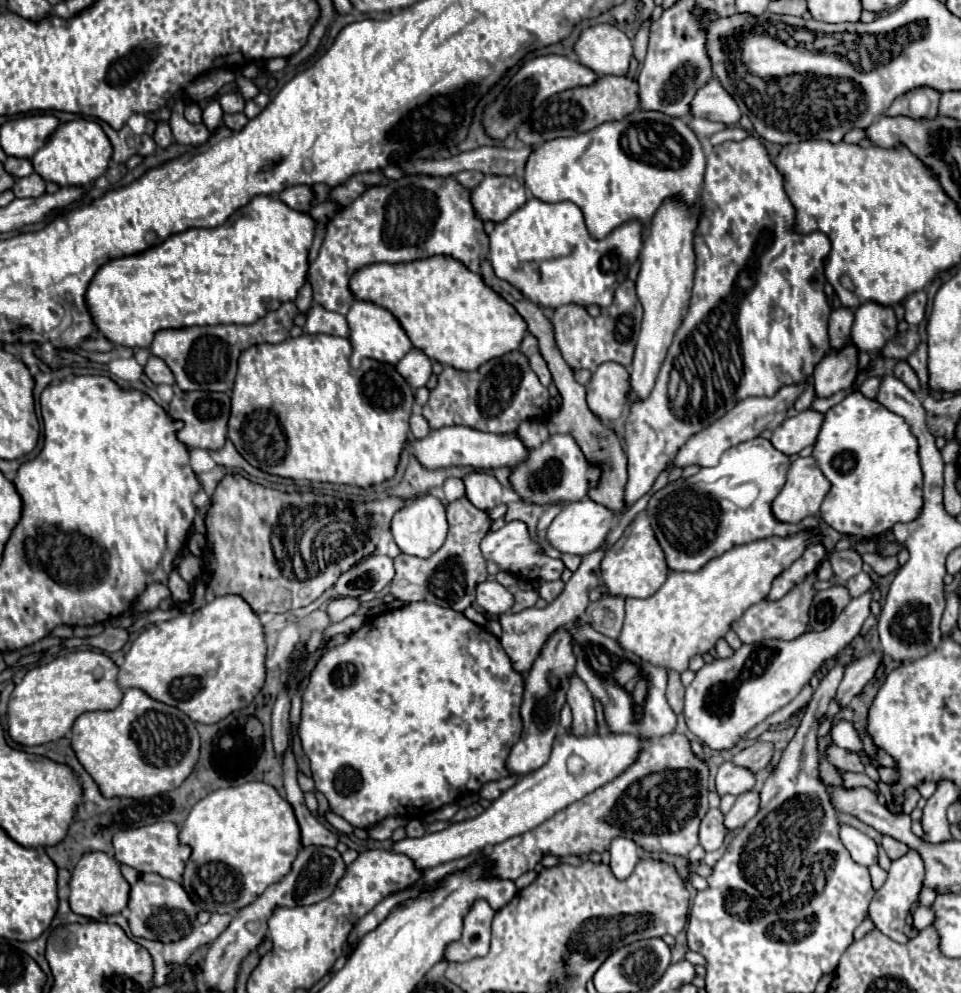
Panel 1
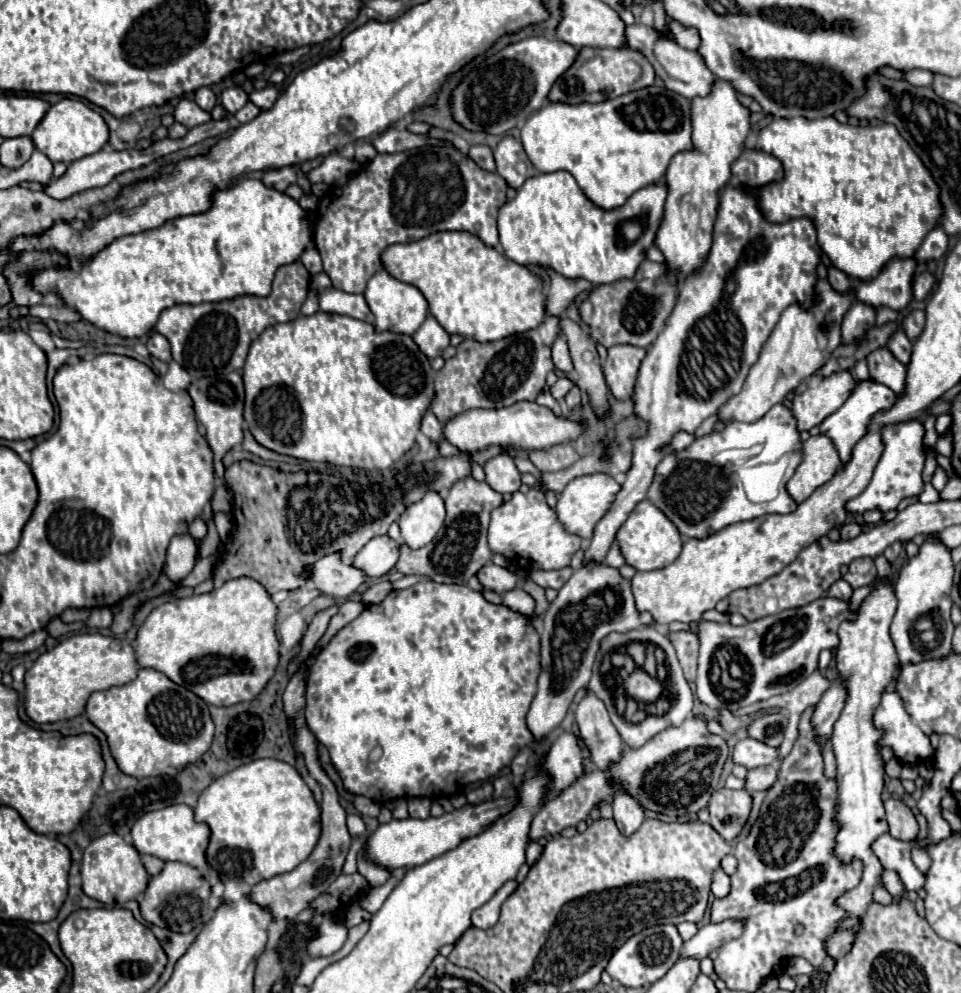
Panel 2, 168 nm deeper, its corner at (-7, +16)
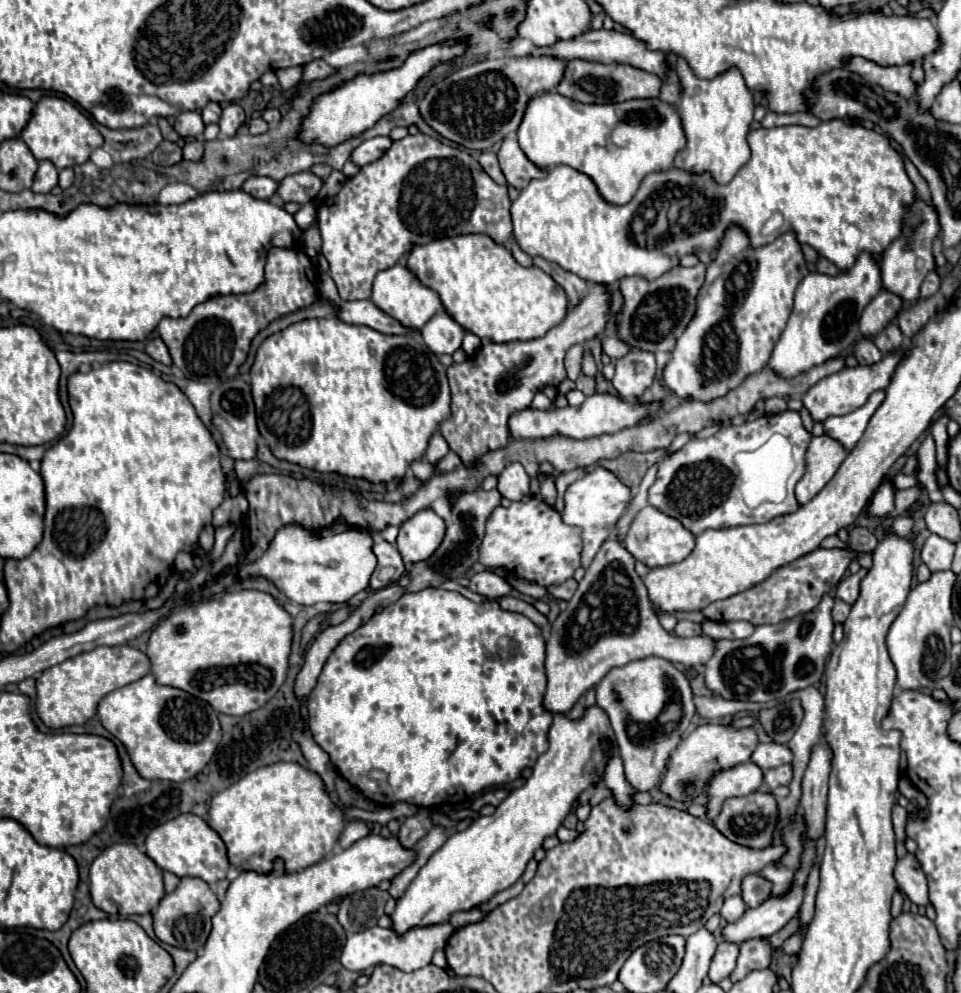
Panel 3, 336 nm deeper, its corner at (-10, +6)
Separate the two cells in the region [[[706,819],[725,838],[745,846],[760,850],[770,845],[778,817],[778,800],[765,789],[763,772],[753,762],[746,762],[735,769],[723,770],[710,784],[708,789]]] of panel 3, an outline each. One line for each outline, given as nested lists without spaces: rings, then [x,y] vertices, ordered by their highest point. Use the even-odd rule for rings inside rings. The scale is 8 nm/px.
[[[751,761],[735,766],[735,769],[723,770],[708,789],[706,819],[714,821],[727,798],[745,796],[762,788],[765,788],[763,772]]]
[[[762,788],[740,797],[730,797],[724,800],[721,811],[717,818],[712,821],[715,828],[725,836],[725,838],[745,846],[746,848],[760,850],[770,845],[773,831],[778,817],[778,800],[769,792]]]

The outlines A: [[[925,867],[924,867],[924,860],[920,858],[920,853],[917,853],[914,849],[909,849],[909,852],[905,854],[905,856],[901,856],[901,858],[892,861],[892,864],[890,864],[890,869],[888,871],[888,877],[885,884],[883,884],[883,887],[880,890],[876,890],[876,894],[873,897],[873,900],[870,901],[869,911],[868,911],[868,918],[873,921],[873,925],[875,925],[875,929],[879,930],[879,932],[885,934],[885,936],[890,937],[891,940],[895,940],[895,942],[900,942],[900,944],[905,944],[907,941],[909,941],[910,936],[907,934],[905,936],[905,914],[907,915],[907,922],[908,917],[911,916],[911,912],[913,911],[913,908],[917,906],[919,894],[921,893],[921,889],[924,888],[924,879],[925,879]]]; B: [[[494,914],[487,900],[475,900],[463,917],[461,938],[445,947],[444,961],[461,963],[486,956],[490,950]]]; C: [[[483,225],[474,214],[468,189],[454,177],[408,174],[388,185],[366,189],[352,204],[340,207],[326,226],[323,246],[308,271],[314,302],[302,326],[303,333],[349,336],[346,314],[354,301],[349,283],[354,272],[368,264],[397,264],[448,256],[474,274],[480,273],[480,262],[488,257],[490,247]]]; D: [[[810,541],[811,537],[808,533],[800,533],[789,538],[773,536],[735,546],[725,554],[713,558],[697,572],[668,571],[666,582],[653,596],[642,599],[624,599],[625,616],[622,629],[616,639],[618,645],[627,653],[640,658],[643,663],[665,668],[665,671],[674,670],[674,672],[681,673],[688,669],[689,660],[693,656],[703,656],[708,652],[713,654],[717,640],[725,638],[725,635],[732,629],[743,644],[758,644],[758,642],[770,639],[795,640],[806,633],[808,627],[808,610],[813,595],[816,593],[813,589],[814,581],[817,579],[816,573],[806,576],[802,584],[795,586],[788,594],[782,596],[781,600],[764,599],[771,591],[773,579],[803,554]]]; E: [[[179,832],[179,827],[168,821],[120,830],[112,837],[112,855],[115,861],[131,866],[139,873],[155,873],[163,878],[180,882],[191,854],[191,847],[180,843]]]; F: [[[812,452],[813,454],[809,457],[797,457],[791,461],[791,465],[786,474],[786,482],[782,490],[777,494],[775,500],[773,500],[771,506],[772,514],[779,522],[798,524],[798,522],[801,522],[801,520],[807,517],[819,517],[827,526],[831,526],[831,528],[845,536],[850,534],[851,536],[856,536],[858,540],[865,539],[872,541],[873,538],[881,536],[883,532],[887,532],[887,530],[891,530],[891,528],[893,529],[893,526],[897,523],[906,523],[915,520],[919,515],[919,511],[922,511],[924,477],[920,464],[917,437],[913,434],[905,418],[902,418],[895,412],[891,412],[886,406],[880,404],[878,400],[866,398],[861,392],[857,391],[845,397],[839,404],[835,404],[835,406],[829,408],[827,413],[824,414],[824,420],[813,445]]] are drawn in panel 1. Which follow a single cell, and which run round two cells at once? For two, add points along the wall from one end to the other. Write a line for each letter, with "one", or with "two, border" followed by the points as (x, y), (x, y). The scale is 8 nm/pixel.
A: one
B: one
C: two, border (313, 302), (326, 309), (345, 315)
D: two, border (763, 599), (753, 604), (731, 626), (732, 628)
E: one
F: two, border (812, 455), (816, 466), (830, 484), (830, 488), (819, 506), (819, 516)

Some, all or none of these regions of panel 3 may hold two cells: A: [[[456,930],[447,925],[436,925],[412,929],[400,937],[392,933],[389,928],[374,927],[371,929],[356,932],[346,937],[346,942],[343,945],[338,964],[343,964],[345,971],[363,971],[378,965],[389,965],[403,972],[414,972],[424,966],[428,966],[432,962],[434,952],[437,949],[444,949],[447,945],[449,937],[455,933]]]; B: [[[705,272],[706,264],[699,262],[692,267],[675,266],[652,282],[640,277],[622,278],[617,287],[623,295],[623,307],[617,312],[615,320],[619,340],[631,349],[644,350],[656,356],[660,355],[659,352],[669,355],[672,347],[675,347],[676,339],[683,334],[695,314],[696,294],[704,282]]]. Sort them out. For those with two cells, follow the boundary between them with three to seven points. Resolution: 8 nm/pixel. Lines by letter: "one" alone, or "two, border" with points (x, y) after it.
A: one
B: one

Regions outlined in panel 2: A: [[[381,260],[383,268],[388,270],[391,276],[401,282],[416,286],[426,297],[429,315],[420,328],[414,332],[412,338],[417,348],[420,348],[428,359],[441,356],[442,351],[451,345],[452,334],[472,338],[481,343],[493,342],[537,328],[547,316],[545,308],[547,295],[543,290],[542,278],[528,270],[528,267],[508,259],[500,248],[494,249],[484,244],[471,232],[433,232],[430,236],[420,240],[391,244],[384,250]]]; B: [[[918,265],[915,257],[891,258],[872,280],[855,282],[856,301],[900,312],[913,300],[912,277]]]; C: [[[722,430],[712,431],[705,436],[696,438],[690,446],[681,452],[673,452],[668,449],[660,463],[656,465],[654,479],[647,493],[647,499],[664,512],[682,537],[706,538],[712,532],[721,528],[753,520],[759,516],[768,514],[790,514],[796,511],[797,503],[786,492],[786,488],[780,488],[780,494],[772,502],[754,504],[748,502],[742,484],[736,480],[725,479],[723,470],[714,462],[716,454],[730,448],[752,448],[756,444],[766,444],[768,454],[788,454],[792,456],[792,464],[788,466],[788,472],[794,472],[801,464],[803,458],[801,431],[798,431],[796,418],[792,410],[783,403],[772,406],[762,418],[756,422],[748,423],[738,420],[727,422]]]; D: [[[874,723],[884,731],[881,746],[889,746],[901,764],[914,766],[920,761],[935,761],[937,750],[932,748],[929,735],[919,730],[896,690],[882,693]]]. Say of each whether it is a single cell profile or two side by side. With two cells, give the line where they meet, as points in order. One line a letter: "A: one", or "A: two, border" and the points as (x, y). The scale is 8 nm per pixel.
A: two, border (429, 315), (440, 324), (450, 335)
B: one
C: one
D: one

